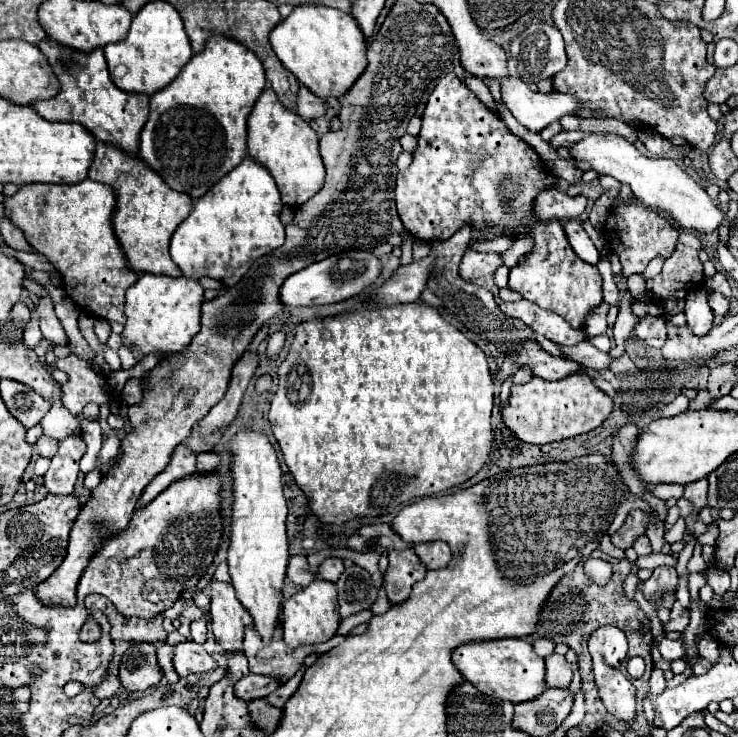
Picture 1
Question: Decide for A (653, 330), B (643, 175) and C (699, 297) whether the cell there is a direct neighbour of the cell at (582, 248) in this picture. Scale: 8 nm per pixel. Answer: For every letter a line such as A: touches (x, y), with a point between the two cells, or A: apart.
A: apart
B: apart
C: apart

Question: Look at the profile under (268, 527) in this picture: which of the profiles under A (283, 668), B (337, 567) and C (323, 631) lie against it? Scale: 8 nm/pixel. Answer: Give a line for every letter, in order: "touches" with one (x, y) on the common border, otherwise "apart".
A: touches (262, 639)
B: apart
C: touches (281, 612)

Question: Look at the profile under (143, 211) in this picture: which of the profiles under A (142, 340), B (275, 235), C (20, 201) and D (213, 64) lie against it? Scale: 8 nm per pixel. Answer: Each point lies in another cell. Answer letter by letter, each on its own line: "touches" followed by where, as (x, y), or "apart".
A: touches (160, 273)
B: touches (170, 241)
C: touches (112, 223)
D: touches (164, 180)

